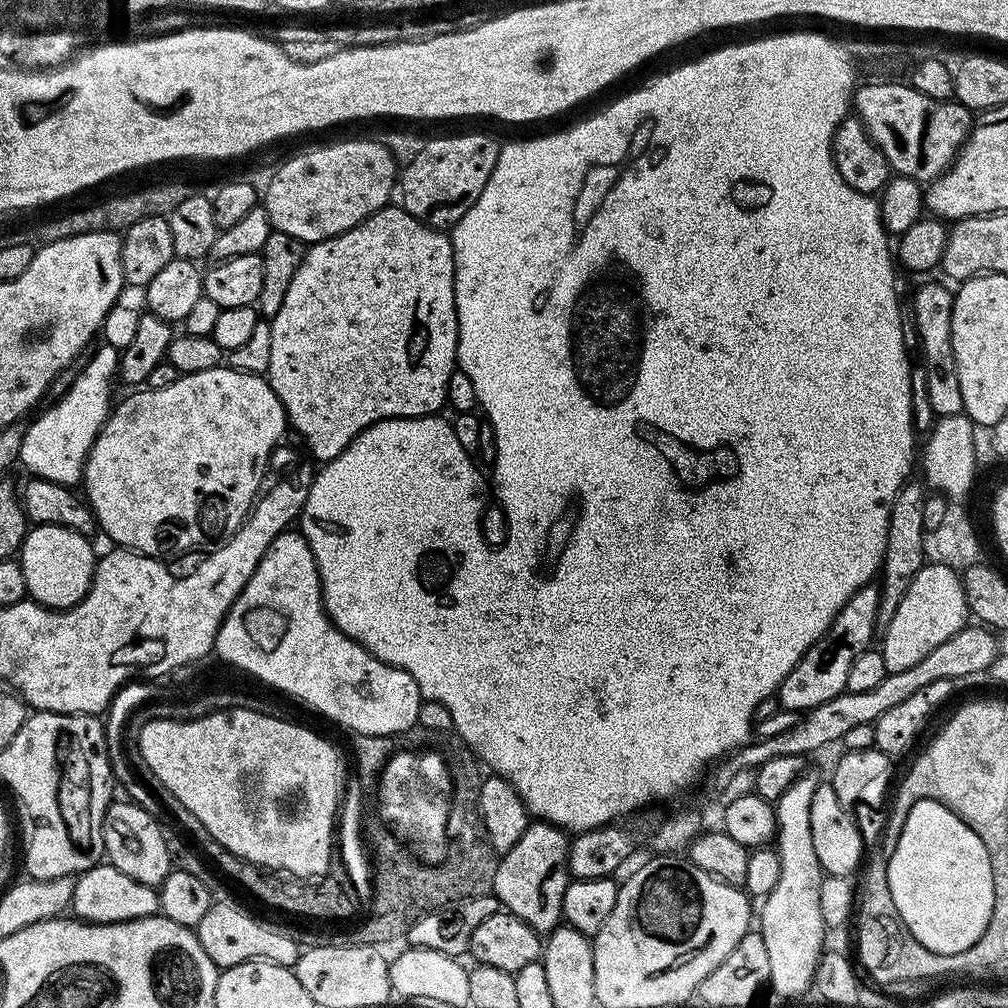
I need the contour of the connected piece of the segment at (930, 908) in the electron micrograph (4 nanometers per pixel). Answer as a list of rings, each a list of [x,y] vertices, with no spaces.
[[[920,800],[913,806],[909,812],[909,816],[906,818],[905,825],[902,826],[902,834],[898,840],[897,848],[889,859],[888,876],[890,894],[892,895],[892,907],[895,915],[898,917],[899,923],[926,950],[933,951],[936,955],[946,954],[947,956],[953,956],[954,954],[962,954],[966,950],[970,950],[970,946],[974,946],[978,942],[978,938],[982,938],[982,934],[986,930],[986,926],[990,922],[992,911],[994,910],[994,878],[992,877],[990,858],[986,854],[986,846],[982,842],[982,838],[978,838],[978,834],[974,834],[974,830],[970,830],[970,826],[966,826],[966,822],[959,820],[946,806],[942,806],[936,800]]]

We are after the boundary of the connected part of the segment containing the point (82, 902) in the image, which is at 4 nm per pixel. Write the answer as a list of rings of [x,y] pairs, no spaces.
[[[101,862],[88,872],[80,873],[70,908],[79,919],[87,923],[117,924],[157,915],[160,912],[160,893],[153,885],[138,882],[130,878],[130,874],[122,874],[122,870],[114,865]]]

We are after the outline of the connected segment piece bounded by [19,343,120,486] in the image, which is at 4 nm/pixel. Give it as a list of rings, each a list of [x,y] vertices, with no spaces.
[[[101,343],[100,349],[84,364],[77,380],[69,383],[66,391],[59,397],[57,404],[52,404],[36,421],[30,423],[24,429],[22,446],[20,447],[19,463],[33,477],[41,480],[49,480],[55,484],[76,486],[84,479],[84,463],[88,461],[90,450],[94,446],[96,436],[100,433],[100,427],[108,420],[108,414],[114,407],[112,400],[112,379],[115,381],[120,366],[120,352],[114,346]]]

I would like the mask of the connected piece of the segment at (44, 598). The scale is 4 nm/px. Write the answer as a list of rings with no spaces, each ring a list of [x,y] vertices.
[[[53,524],[29,527],[18,559],[22,574],[26,574],[28,596],[37,604],[53,610],[73,608],[90,590],[92,575],[96,573],[97,553],[92,553],[93,541],[69,528]]]

